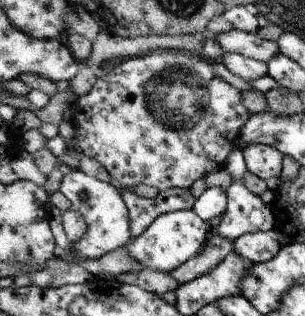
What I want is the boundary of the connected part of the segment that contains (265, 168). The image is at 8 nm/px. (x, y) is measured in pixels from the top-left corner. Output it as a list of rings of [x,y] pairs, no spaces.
[[[257,144],[247,145],[240,151],[244,155],[246,168],[255,177],[265,182],[275,182],[283,170],[284,156],[275,147]]]

